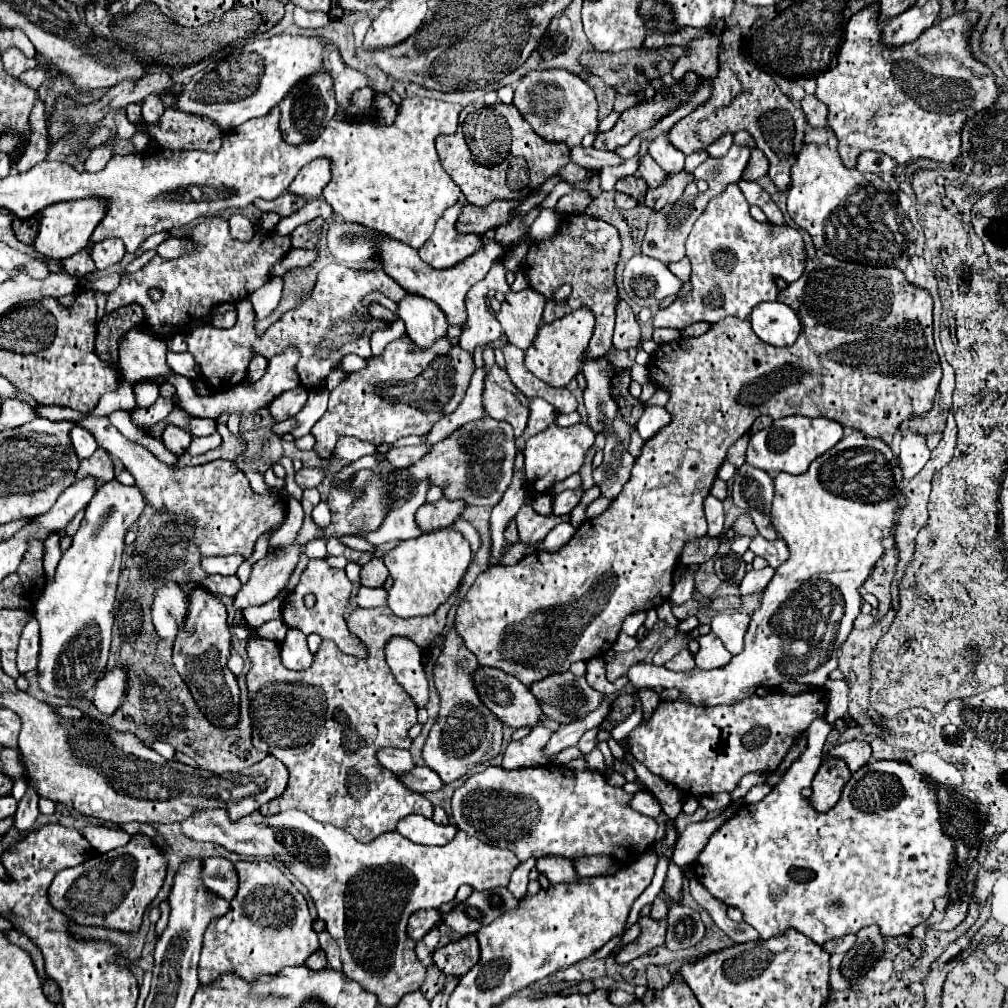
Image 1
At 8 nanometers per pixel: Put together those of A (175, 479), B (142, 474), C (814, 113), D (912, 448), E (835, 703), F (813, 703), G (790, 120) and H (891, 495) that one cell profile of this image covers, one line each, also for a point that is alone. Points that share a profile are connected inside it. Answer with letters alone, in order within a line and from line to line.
A B
C
D
E
F
G
H

